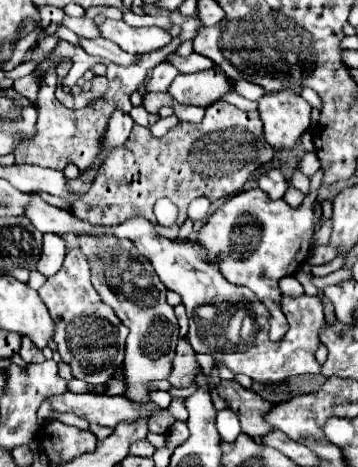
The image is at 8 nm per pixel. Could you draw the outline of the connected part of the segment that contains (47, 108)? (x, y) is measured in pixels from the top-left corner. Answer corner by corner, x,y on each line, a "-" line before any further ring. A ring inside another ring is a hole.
194,18
194,20
188,20
182,24
182,34
178,38
174,38
174,42
170,42
168,46
164,46
164,50
158,50
158,52
150,52
146,56
142,56
142,60
134,66
116,66
112,62
106,62
104,64
108,66
108,90
102,98
94,100
90,106
82,108
82,110
70,110
66,106
62,106
56,96
54,96
54,90
56,90
56,64
60,62
62,52
60,52
60,44
54,48
52,56
50,56
50,62
52,62
52,68
42,76
40,80
40,92
38,92
38,124
36,124
36,138
32,138
32,142
20,142
20,146
16,146
16,166
24,166
24,164
30,164
30,166
42,166
42,168
52,168
52,170
64,170
66,164
74,164
78,166
78,170
82,174
86,174
94,162
98,160
98,156
104,152
104,134
106,134
106,128
108,128
108,120
112,116
114,110
124,110
124,112
130,112
132,110
132,104
130,104
130,94
134,90
138,90
138,86
144,82
146,74
158,66
170,52
174,52
180,42
184,40
192,40
196,36
196,30
200,28
200,20

